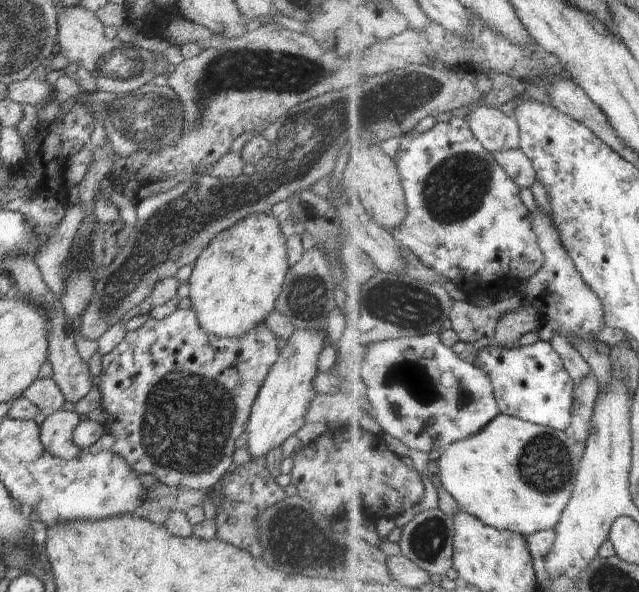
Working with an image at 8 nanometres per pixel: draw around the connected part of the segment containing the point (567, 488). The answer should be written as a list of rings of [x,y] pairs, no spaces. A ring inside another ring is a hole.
[[[502,413],[477,435],[459,440],[438,460],[440,478],[446,490],[467,512],[478,516],[485,524],[503,530],[517,531],[527,538],[537,532],[556,528],[573,498],[578,483],[586,447],[578,444],[571,432],[541,426]]]

